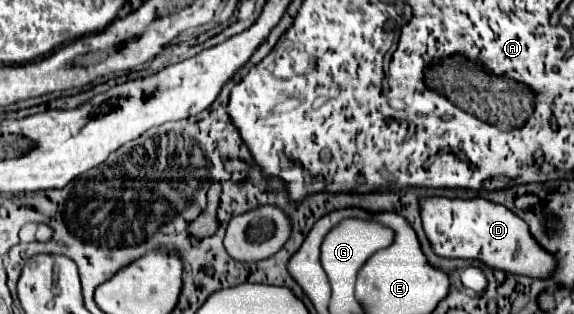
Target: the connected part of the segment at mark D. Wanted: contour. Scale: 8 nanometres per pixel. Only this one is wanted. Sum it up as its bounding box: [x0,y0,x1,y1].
[421,198,557,280]

